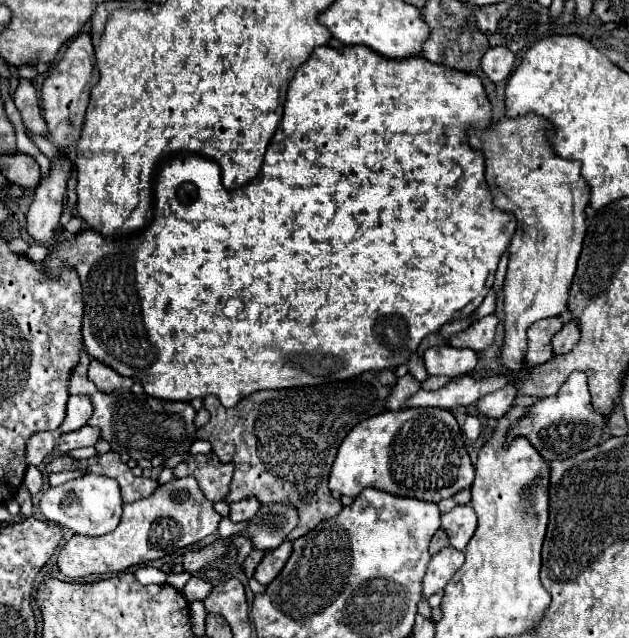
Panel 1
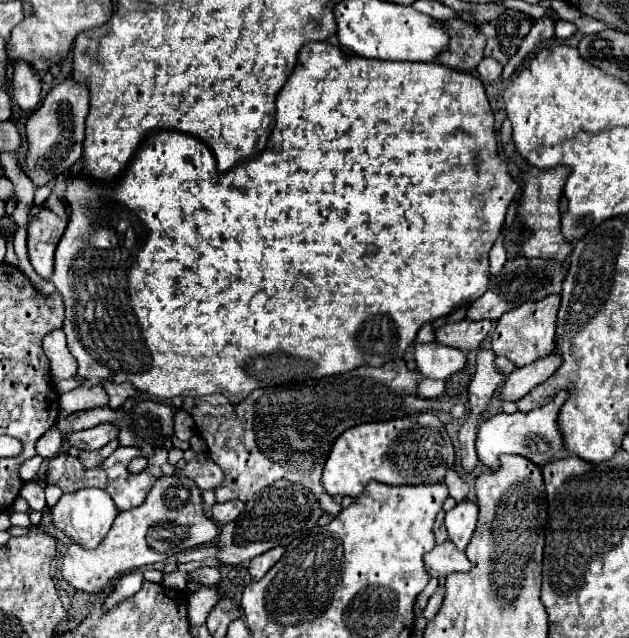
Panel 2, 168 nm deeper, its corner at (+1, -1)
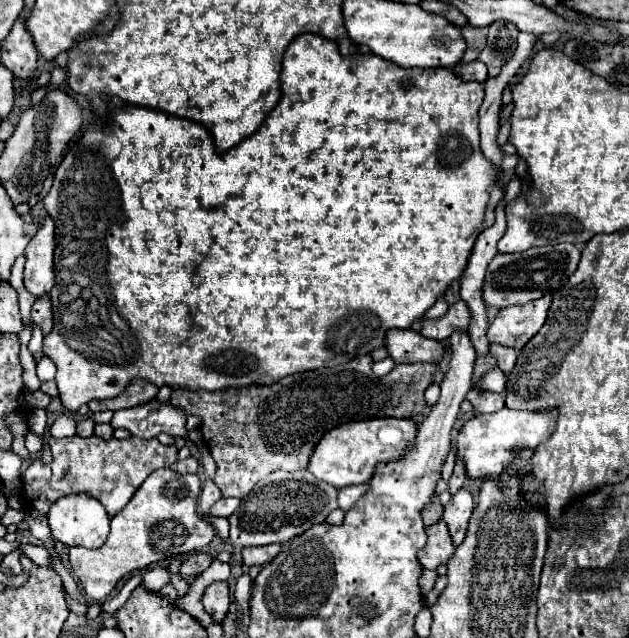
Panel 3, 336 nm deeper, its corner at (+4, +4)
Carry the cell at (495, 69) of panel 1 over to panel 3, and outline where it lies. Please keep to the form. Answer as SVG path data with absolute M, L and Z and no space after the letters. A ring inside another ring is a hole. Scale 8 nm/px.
M472 61L472 63L460 63L452 69L460 79L464 81L478 81L484 83L486 81L486 65L482 65L482 61Z

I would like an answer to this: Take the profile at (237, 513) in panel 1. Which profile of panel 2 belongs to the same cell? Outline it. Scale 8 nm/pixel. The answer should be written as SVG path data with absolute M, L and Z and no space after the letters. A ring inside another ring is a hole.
M231 500L231 502L225 502L225 504L215 504L213 506L213 518L219 520L221 524L227 524L227 522L233 522L241 512L243 512L245 504L241 500Z

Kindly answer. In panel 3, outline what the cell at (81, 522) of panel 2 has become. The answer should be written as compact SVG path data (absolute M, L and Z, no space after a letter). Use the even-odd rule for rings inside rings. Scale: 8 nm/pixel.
M88 495L62 497L50 507L50 513L48 513L48 525L50 525L52 535L68 547L72 547L72 545L82 545L88 549L100 547L110 533L108 523L110 523L110 517L106 513L104 505L98 499L92 499Z

